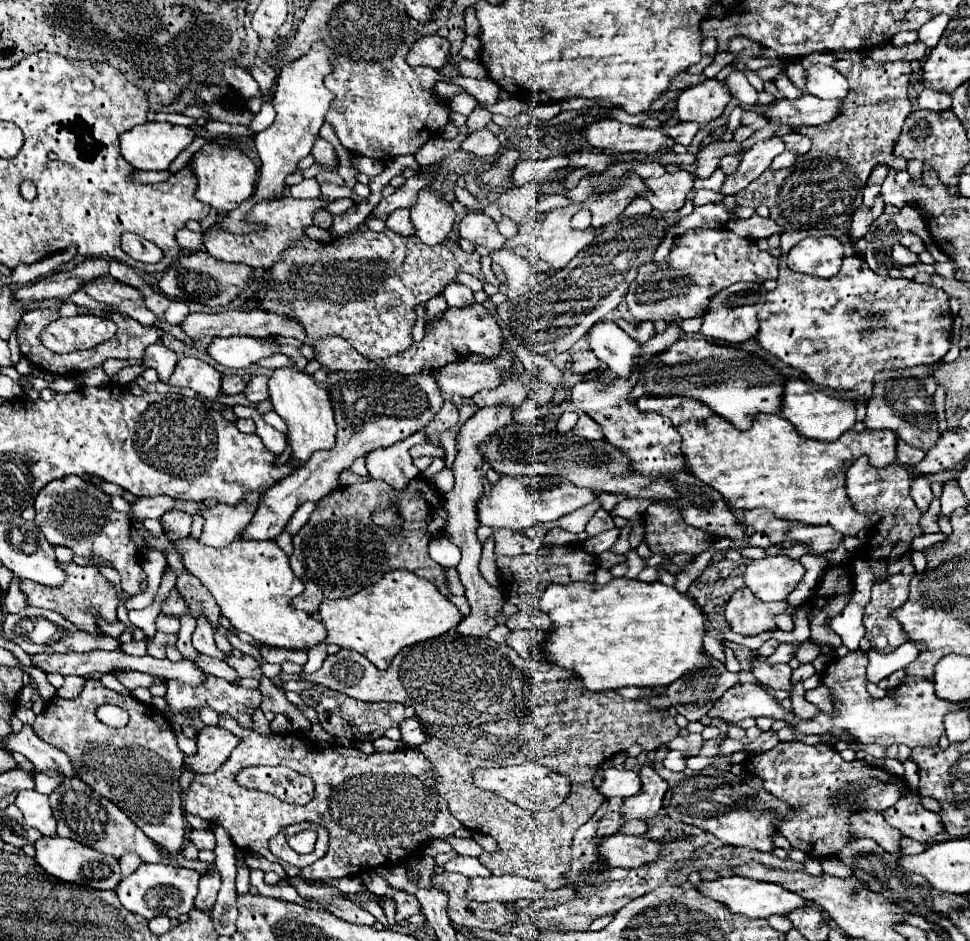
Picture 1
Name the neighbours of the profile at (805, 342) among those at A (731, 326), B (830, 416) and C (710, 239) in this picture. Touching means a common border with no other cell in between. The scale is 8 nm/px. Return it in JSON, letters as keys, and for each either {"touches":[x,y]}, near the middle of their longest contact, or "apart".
{"A":{"touches":[758,320]},"B":{"touches":[822,387]},"C":{"touches":[778,271]}}

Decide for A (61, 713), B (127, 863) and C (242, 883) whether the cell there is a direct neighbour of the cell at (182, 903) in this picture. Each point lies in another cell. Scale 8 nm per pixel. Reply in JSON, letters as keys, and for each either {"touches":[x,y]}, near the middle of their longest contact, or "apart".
{"A":{"touches":[171,864]},"B":{"touches":[134,871]},"C":"apart"}

